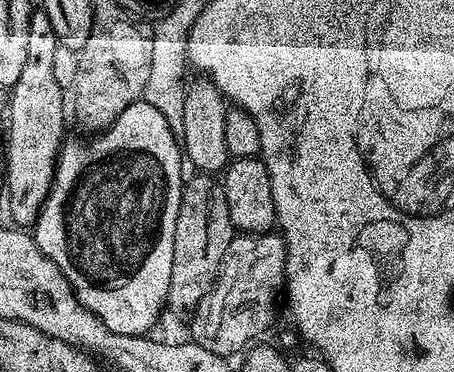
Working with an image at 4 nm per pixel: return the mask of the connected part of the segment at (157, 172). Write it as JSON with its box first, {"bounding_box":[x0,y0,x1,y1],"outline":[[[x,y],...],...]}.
{"bounding_box":[32,100,184,335],"outline":[[[143,100],[133,102],[120,116],[108,127],[101,131],[97,136],[91,137],[87,146],[81,146],[78,142],[67,141],[63,145],[59,156],[58,165],[54,168],[54,182],[50,185],[50,195],[46,198],[46,203],[42,205],[42,211],[37,222],[32,227],[34,243],[64,272],[68,284],[74,289],[74,295],[89,308],[103,324],[113,332],[113,334],[141,334],[149,335],[150,330],[158,322],[158,313],[162,306],[167,305],[166,293],[170,287],[170,277],[172,276],[172,248],[176,240],[176,216],[180,212],[180,200],[182,199],[182,187],[184,185],[181,178],[180,164],[183,158],[183,151],[180,144],[173,138],[172,130],[168,126],[164,116],[152,108]]]}

